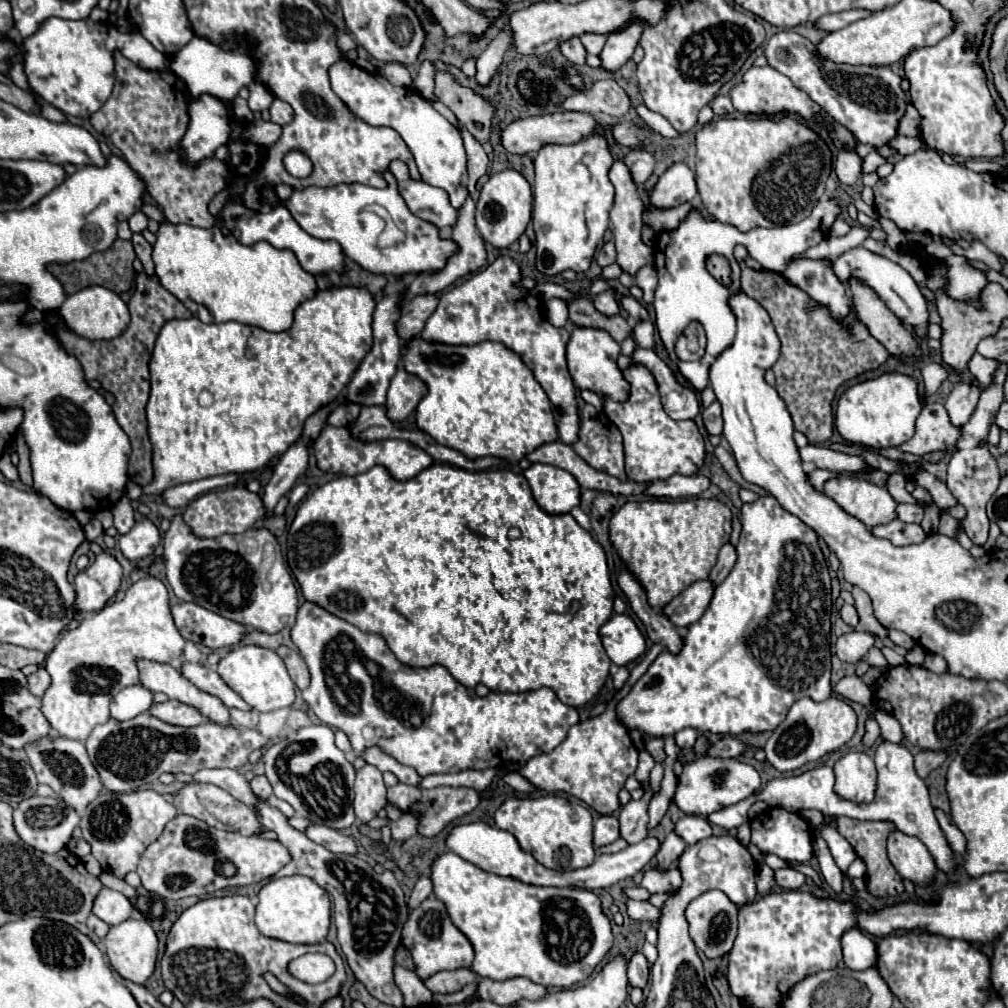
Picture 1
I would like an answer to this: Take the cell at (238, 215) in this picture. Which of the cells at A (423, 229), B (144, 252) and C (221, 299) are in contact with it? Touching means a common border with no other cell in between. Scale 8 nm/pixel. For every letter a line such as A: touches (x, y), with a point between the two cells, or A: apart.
A: touches (314, 235)
B: apart
C: touches (275, 247)

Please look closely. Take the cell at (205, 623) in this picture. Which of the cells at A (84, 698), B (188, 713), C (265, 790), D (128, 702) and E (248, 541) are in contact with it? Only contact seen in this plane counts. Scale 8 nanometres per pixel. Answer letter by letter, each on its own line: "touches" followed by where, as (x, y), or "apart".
A: touches (176, 625)
B: apart
C: apart
D: apart
E: touches (215, 613)

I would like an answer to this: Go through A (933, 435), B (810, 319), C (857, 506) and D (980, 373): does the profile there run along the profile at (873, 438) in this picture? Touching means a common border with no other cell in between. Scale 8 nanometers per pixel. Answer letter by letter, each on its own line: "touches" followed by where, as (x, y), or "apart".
A: touches (914, 427)
B: touches (833, 418)
C: apart
D: apart

